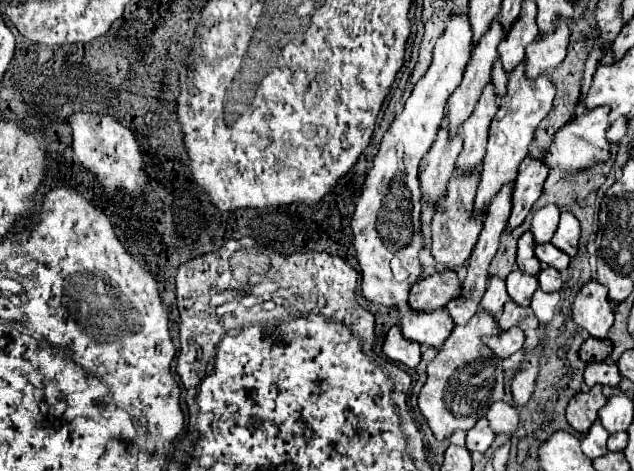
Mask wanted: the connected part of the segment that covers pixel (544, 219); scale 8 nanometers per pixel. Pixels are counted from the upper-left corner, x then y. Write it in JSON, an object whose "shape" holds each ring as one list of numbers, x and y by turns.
{"shape":[[546,205,534,213,530,231,532,231,536,243,550,243,554,231,558,227,558,217,560,217,560,209,556,205]]}

